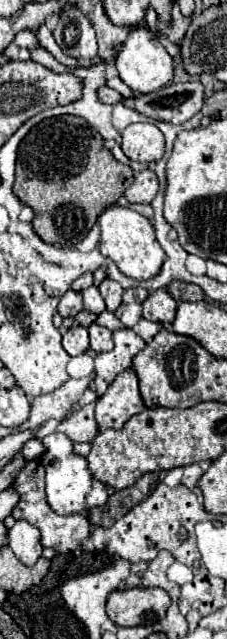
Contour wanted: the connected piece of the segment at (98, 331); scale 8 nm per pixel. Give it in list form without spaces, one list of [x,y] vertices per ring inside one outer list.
[[[91,324],[89,326],[89,338],[91,338],[91,348],[95,352],[109,352],[113,350],[113,332],[99,326],[99,324]]]

